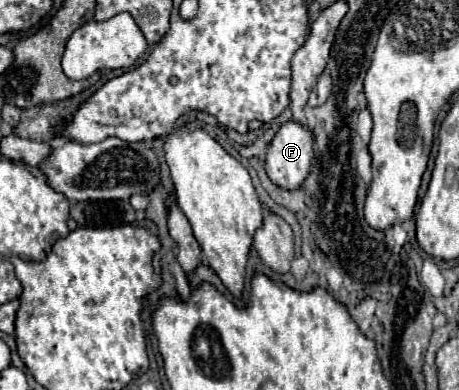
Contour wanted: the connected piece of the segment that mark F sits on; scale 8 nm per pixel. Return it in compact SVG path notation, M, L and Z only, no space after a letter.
M288 120L280 126L266 154L266 174L282 190L302 186L314 158L314 134L302 124Z

